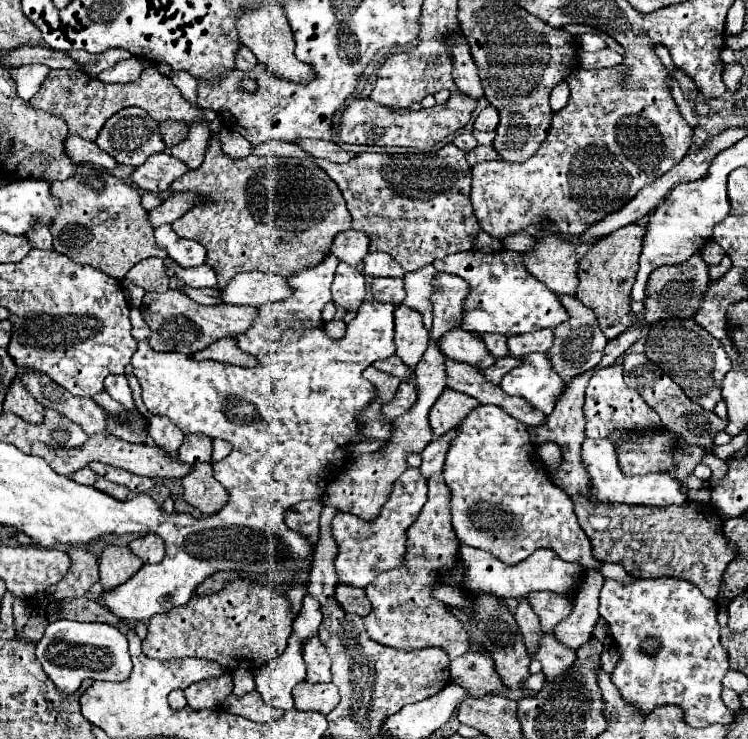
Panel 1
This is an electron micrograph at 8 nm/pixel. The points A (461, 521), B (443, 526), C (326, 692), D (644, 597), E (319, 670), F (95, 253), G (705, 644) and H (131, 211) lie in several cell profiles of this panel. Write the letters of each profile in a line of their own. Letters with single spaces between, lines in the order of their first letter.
A
B
C
D G
E
F H

